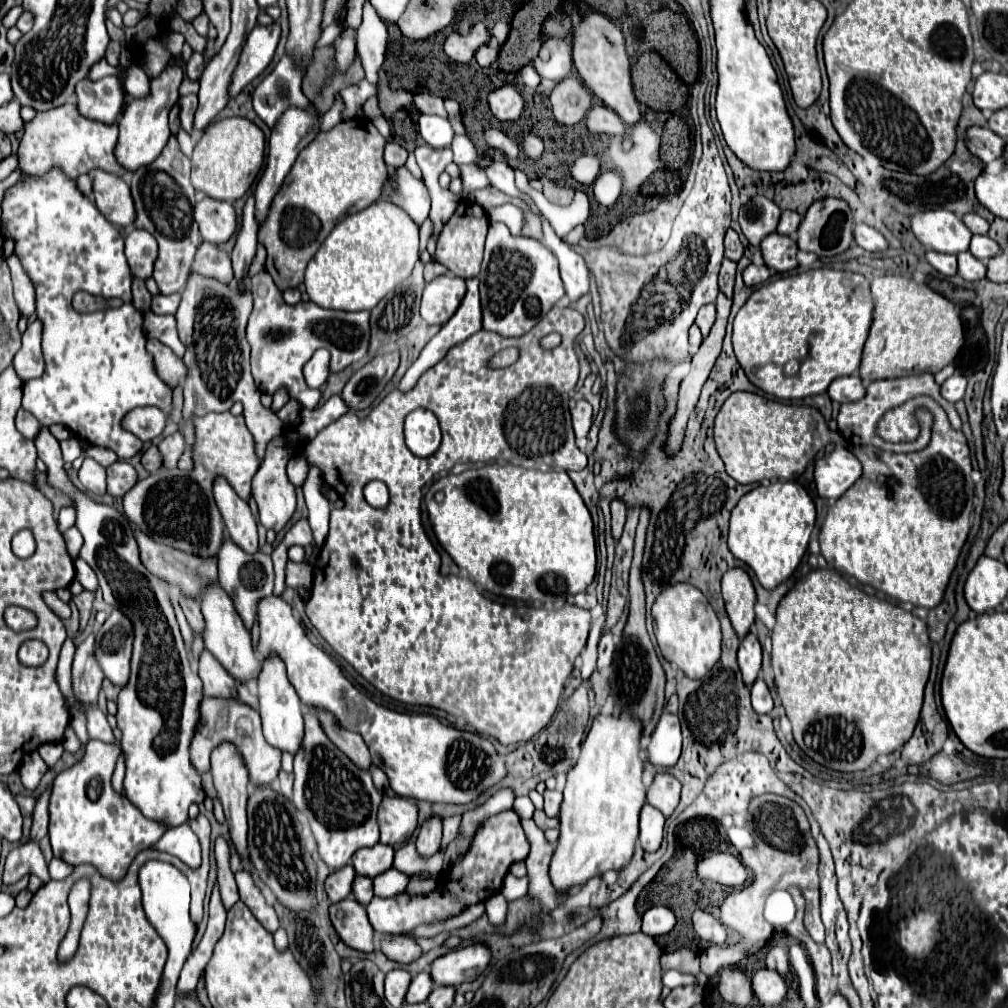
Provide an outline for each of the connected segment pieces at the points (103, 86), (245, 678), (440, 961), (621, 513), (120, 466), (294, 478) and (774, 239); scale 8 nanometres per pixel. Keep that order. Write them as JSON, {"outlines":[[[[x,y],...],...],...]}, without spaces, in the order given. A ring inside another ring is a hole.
{"outlines":[[[[103,77],[99,81],[79,81],[77,83],[77,111],[103,125],[113,125],[123,113],[127,103],[127,93],[117,77]]],[[[219,583],[209,585],[205,593],[201,595],[201,611],[205,617],[205,649],[213,653],[213,657],[227,669],[227,673],[239,681],[239,683],[249,683],[255,681],[257,675],[261,673],[261,661],[257,659],[253,647],[251,647],[251,635],[241,625],[241,617],[237,617],[237,611],[233,609],[233,601],[227,597],[227,593],[219,587]]],[[[469,945],[451,949],[449,953],[437,957],[431,963],[429,975],[435,985],[451,985],[457,987],[461,983],[473,981],[479,973],[483,973],[489,965],[491,953],[485,945]]],[[[613,499],[613,501],[611,501],[611,533],[613,533],[613,539],[615,539],[615,541],[619,541],[619,537],[621,537],[621,533],[623,533],[625,517],[627,517],[625,505],[623,505],[619,499]]],[[[115,461],[107,467],[107,493],[123,497],[137,483],[137,471],[127,461]]],[[[291,457],[291,461],[289,461],[289,481],[293,485],[303,485],[305,477],[307,477],[305,461],[301,457]]],[[[771,233],[761,241],[761,253],[767,267],[783,273],[797,267],[797,243],[781,233]]]]}

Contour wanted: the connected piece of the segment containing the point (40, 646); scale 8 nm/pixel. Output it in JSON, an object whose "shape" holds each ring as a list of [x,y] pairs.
{"shape":[[[25,641],[19,649],[19,659],[25,665],[43,665],[47,661],[47,647],[41,641]]]}

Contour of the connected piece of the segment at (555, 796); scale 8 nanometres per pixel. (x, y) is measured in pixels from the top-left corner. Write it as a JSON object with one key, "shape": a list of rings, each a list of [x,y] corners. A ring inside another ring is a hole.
{"shape":[[[545,789],[543,797],[545,797],[545,813],[547,813],[549,817],[557,817],[557,815],[559,815],[561,801],[563,801],[561,791],[551,791],[551,789]]]}

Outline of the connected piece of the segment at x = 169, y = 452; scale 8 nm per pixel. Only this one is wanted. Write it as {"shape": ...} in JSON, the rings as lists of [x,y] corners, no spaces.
{"shape":[[[171,433],[157,447],[163,457],[163,469],[171,469],[171,467],[177,467],[177,459],[185,449],[185,439],[181,433],[175,433],[175,435]]]}

